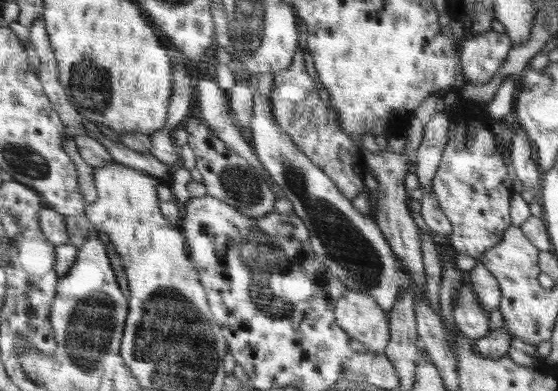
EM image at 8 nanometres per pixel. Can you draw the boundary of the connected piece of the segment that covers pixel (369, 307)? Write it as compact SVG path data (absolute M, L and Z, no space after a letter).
M347 288L345 294L337 300L334 315L336 323L350 337L358 339L372 351L384 351L386 349L391 338L390 324L386 319L386 313L383 312L383 308L371 296Z

